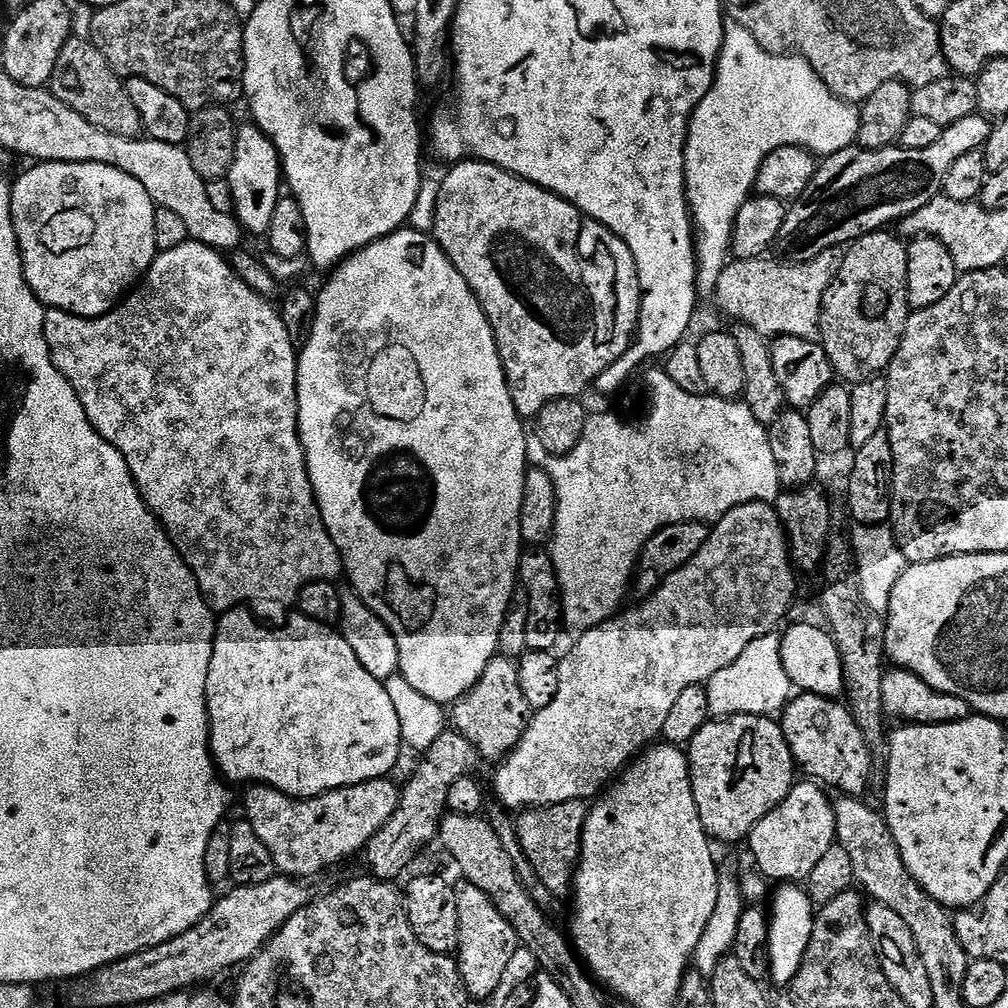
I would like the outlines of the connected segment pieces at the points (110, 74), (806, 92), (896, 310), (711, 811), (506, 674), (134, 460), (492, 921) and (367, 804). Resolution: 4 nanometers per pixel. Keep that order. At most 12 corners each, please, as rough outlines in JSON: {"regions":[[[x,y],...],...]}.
{"regions":[[[68,40],[50,90],[122,138],[140,114],[99,48]],[[724,29],[692,111],[684,186],[697,297],[734,218],[791,144],[853,147],[859,111],[799,54]],[[850,244],[818,340],[852,386],[887,371],[910,315],[908,244]],[[771,716],[712,718],[686,755],[713,841],[747,841],[798,780]],[[499,654],[451,705],[481,761],[503,761],[528,729],[517,665]],[[159,253],[54,366],[216,614],[336,582],[298,348]],[[478,886],[456,888],[460,977],[495,997],[516,931]],[[391,779],[297,800],[263,786],[246,823],[289,878],[352,855],[400,809]]]}

